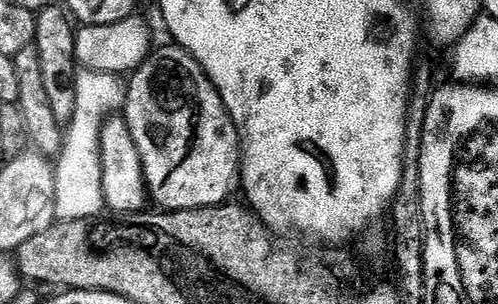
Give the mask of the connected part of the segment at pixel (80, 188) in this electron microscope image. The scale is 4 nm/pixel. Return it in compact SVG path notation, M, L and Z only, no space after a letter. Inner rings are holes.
M85 68L77 71L75 88L75 110L64 130L61 153L56 158L55 212L60 222L96 218L103 213L102 173L100 172L100 132L114 106L123 101L124 86L119 75L98 74Z

